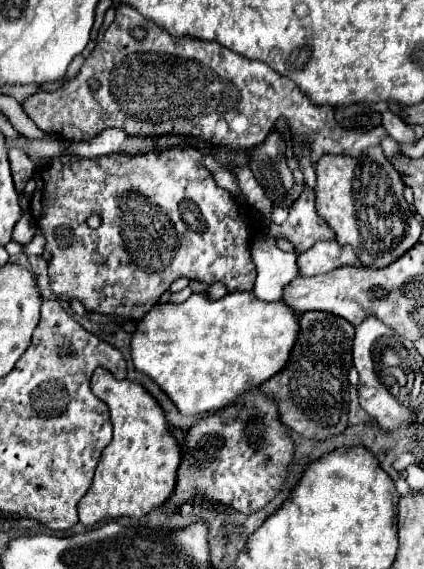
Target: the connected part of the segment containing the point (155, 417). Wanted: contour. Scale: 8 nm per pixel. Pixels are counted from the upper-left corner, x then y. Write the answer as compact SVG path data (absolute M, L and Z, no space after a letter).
M97 368L91 378L91 392L103 400L111 412L113 440L103 450L93 484L77 506L79 522L93 526L99 520L121 516L139 520L171 496L181 446L169 434L165 412L143 386L131 380L117 380L109 370Z

